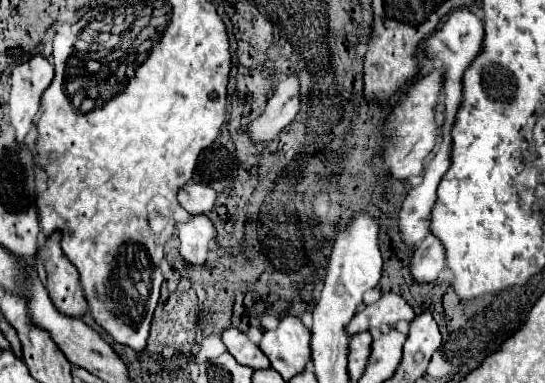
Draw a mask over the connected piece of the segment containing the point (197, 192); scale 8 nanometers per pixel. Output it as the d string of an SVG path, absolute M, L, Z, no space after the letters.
M186 182L180 190L178 190L178 202L180 206L190 212L190 214L208 214L214 206L216 200L216 192L212 188L208 188L206 184L198 184L198 182Z

